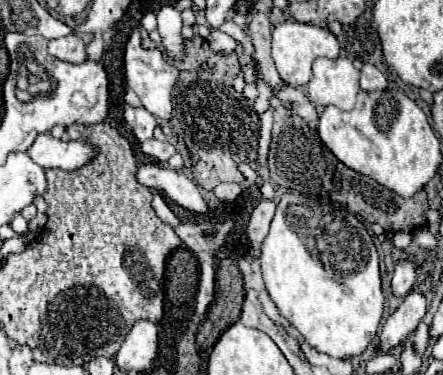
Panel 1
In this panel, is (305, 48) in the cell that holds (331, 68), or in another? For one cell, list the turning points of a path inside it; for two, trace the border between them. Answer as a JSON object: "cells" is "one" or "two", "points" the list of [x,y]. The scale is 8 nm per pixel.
{"cells":"two","points":[[305,88],[307,84],[312,80],[313,71],[311,66],[317,58],[337,59],[339,56]]}

